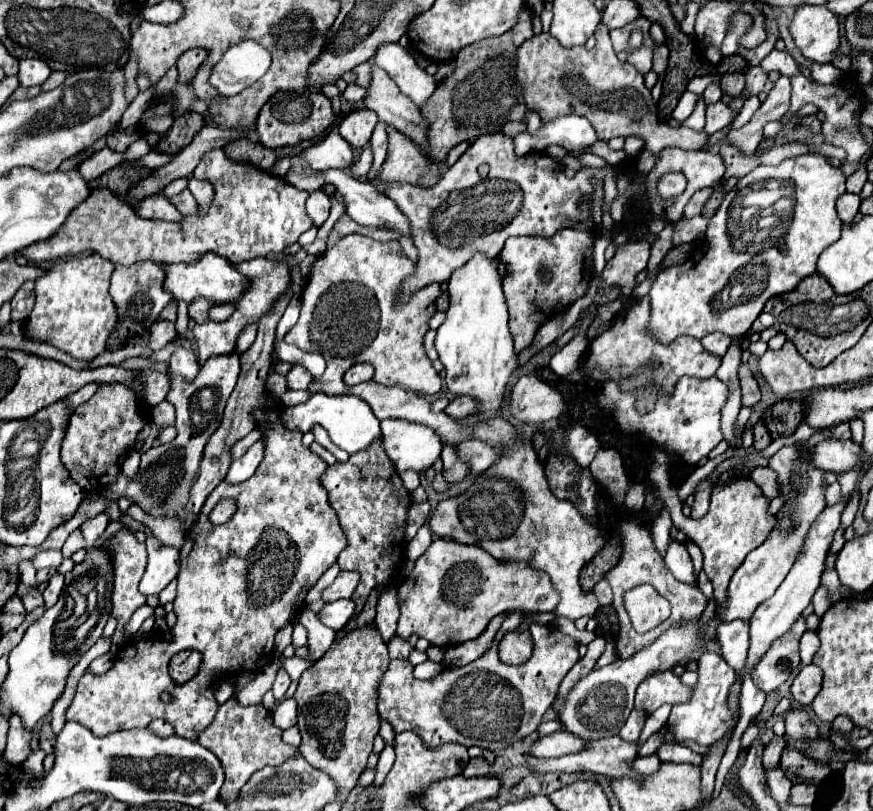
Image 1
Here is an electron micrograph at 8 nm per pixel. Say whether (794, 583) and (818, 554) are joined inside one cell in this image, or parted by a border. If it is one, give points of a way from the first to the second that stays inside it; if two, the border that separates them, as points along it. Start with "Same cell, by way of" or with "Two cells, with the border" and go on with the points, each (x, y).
Same cell, by way of (810, 571)

